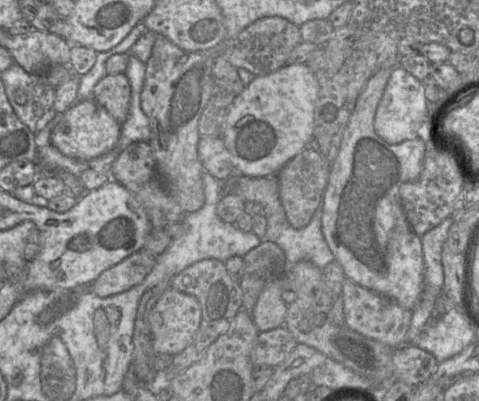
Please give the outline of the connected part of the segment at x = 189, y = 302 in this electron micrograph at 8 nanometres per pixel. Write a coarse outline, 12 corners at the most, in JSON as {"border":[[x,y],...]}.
{"border":[[169,288],[149,314],[153,351],[181,353],[200,327],[195,297]]}

